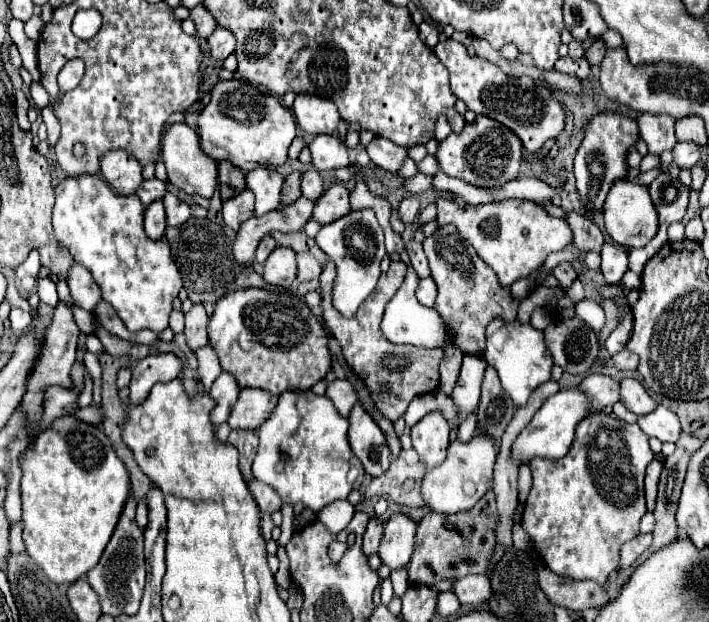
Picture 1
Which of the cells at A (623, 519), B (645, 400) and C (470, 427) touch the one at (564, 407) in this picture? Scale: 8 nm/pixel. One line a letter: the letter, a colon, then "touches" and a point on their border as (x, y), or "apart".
A: touches (568, 449)
B: apart
C: apart

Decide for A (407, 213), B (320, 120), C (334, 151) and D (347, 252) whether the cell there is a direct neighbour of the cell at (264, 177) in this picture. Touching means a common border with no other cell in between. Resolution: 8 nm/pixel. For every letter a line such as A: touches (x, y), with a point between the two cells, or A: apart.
A: apart
B: apart
C: apart
D: apart

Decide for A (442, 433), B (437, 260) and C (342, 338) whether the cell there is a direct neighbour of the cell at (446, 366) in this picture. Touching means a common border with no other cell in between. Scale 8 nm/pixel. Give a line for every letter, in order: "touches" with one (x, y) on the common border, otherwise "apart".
A: apart
B: touches (456, 348)
C: touches (439, 366)

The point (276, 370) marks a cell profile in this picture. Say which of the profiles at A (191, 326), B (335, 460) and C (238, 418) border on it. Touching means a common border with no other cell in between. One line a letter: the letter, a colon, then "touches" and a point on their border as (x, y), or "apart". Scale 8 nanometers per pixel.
A: touches (207, 330)
B: touches (293, 390)
C: touches (260, 388)

